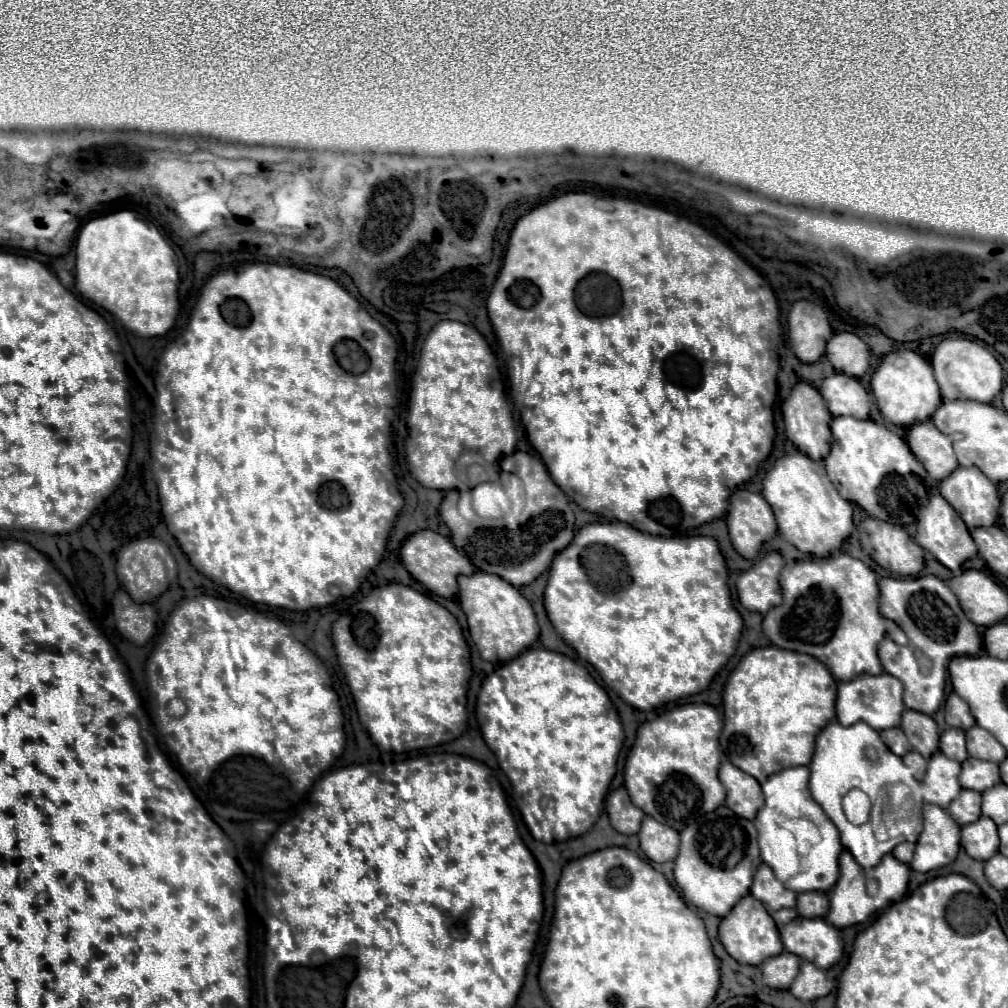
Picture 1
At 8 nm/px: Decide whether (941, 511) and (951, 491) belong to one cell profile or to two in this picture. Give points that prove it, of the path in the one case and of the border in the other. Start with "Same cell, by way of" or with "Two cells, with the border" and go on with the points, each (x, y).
Two cells, with the border (936, 491), (951, 504), (955, 512), (959, 513), (959, 516), (970, 531)

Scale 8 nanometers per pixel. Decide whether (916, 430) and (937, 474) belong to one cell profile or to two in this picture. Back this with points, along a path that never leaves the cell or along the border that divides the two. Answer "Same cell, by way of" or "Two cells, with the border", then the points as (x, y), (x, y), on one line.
Same cell, by way of (928, 452)

